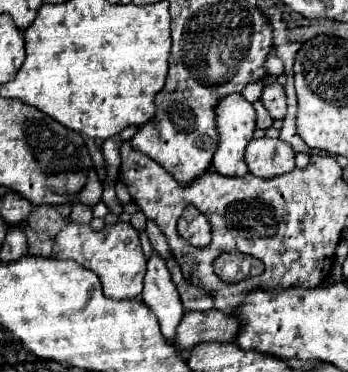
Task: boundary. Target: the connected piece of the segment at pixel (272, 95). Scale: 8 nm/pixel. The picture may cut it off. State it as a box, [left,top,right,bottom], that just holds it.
[261,82,287,120]

